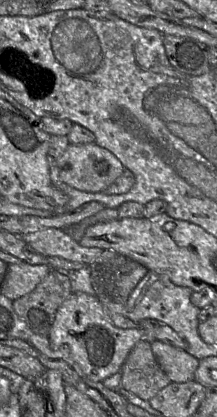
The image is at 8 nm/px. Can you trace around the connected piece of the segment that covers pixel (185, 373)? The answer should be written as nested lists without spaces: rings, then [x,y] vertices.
[[[159,340],[151,341],[151,349],[171,382],[184,383],[194,380],[199,360],[183,349]]]

